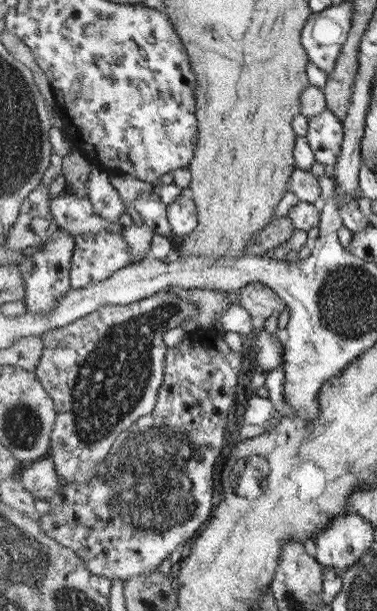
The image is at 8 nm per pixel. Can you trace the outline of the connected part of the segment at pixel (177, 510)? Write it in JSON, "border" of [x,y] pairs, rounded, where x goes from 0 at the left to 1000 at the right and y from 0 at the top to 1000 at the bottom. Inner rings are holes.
{"border":[[[536,555],[509,558],[499,574],[451,570],[414,674],[374,682],[355,699],[329,707],[241,791],[170,791],[133,820],[138,835],[109,848],[130,877],[212,907],[249,941],[279,943],[294,951],[340,953],[411,938],[462,895],[499,889],[557,846],[568,758],[589,741],[599,686],[621,663],[631,610],[647,604],[647,589],[645,576],[615,574],[589,555],[578,558],[578,568],[568,568],[562,558]]]}

